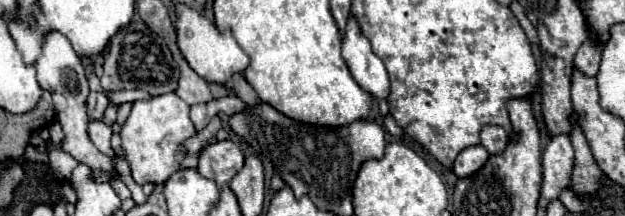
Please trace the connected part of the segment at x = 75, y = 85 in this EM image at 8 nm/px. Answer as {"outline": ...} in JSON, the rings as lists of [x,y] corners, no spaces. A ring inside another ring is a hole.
{"outline":[[[58,32],[46,34],[46,44],[42,48],[42,56],[36,62],[36,78],[42,90],[48,90],[54,100],[56,110],[66,110],[64,116],[60,114],[58,120],[62,120],[62,130],[64,130],[64,140],[62,140],[62,150],[70,156],[74,156],[78,162],[98,168],[98,170],[112,170],[116,164],[114,160],[106,158],[98,148],[90,142],[88,136],[88,80],[84,74],[82,60],[74,54],[70,42],[66,36]]]}

